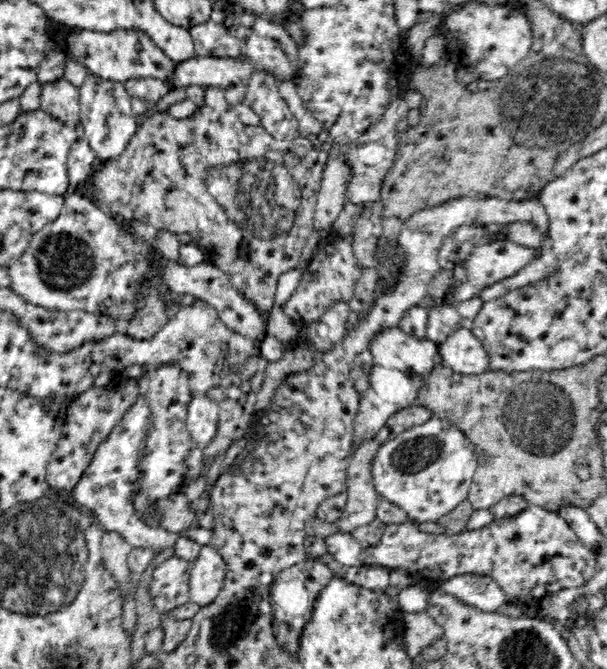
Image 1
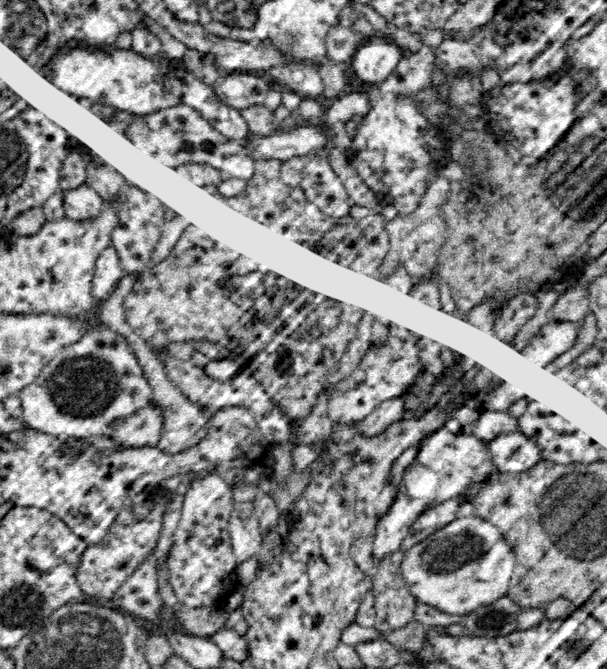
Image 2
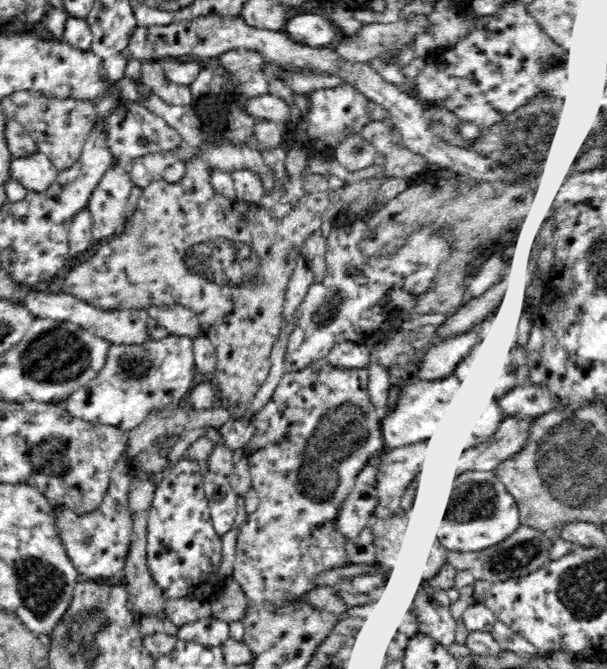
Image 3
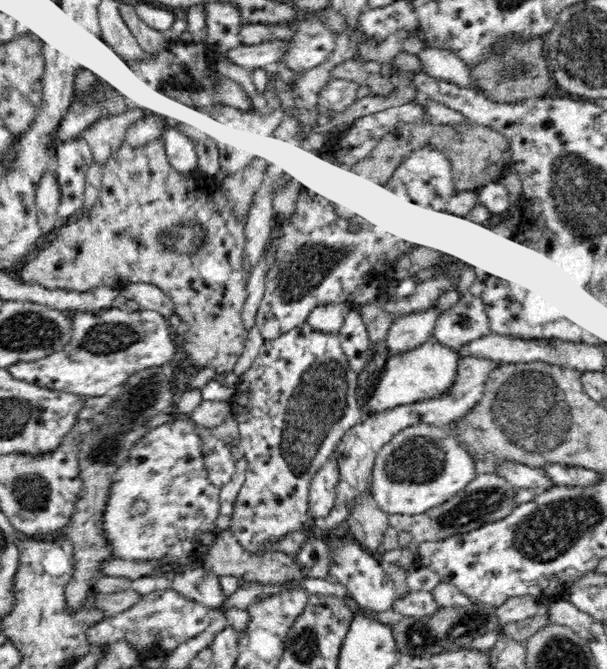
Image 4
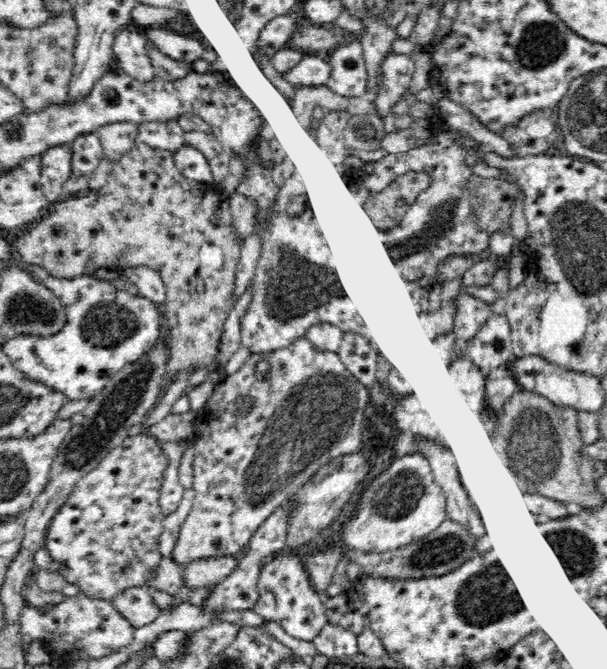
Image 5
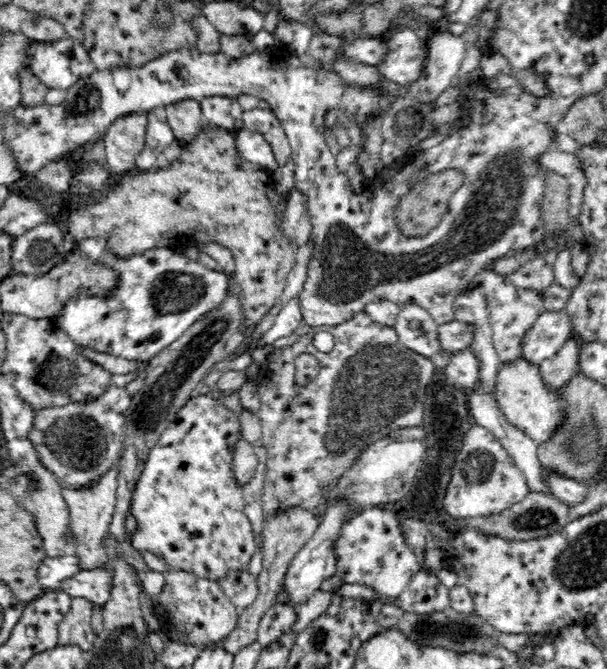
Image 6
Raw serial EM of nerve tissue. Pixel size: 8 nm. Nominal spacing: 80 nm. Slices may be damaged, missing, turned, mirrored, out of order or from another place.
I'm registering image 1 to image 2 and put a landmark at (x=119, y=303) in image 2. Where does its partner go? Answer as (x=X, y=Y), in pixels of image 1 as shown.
(x=93, y=186)

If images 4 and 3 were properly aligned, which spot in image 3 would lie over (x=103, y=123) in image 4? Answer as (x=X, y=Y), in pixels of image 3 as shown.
(x=142, y=161)

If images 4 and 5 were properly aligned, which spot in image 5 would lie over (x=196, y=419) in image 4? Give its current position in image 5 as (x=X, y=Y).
(x=161, y=435)

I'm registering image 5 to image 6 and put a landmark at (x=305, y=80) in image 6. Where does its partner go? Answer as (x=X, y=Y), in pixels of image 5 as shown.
(x=246, y=105)

